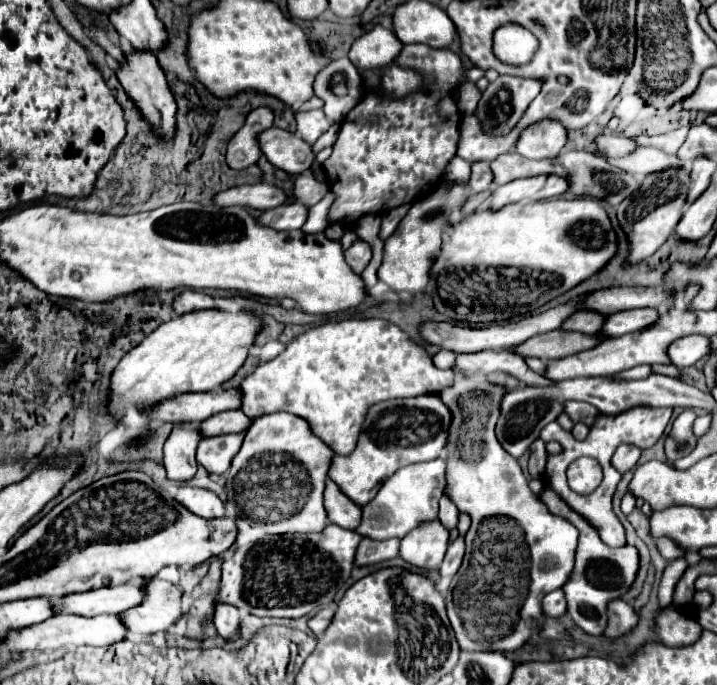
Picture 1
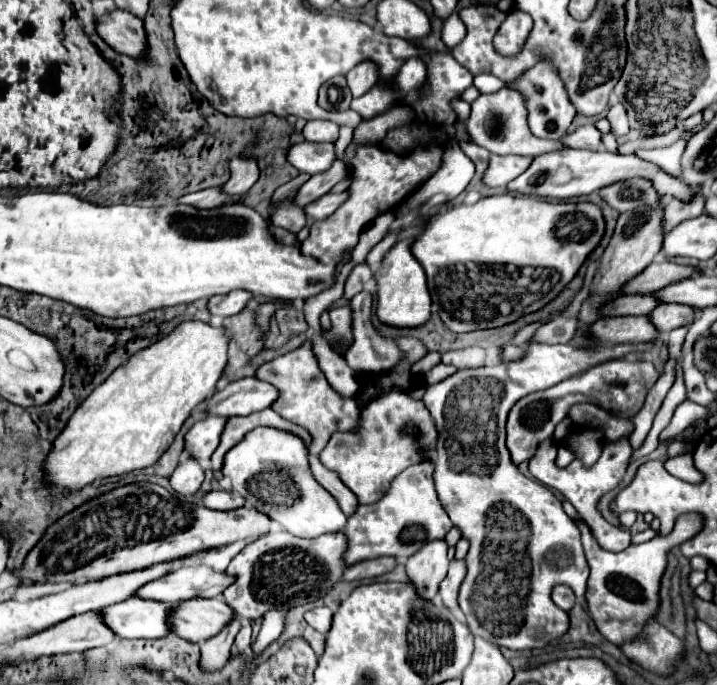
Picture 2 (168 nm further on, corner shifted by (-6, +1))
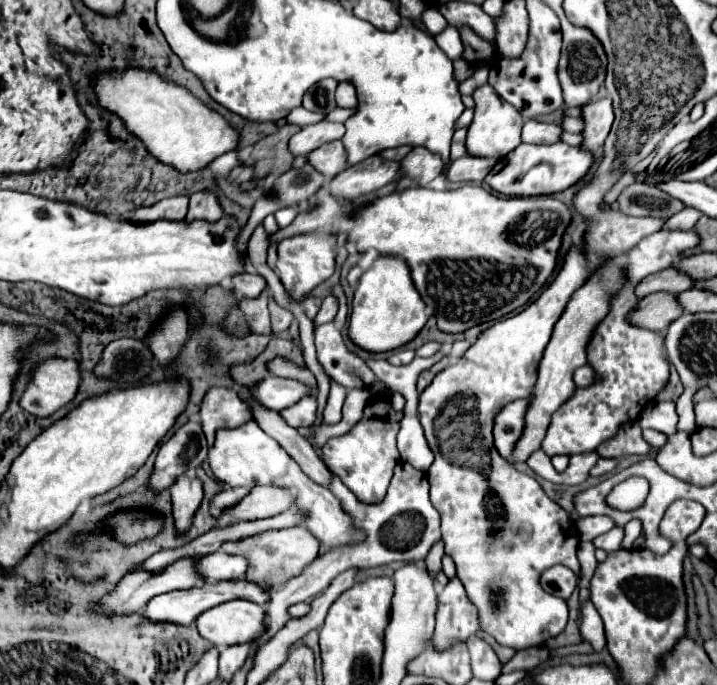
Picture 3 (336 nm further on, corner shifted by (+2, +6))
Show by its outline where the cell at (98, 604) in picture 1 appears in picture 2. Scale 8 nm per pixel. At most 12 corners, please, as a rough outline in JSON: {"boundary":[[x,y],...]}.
{"boundary":[[176,561],[170,575],[136,595],[162,603],[222,599],[236,577],[200,561]]}

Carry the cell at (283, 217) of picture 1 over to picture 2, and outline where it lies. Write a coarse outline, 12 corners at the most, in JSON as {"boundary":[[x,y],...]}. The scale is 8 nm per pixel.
{"boundary":[[348,191],[328,193],[304,207],[308,219],[326,219],[348,199]]}

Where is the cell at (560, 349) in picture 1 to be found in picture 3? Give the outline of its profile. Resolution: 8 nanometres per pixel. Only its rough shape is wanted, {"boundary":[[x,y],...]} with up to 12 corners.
{"boundary":[[656,292],[628,314],[638,328],[662,332],[682,314],[674,294]]}

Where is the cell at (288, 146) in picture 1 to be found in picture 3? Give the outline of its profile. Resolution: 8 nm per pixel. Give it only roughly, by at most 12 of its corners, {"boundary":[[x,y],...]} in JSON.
{"boundary":[[342,140],[326,142],[308,152],[312,164],[326,178],[346,168]]}

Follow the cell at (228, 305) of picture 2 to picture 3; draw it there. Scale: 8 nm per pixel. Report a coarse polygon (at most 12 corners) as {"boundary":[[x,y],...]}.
{"boundary":[[260,274],[232,278],[232,292],[258,298],[266,280]]}

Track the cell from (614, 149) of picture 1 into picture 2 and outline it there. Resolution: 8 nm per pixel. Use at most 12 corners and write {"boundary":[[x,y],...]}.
{"boundary":[[578,127],[560,141],[572,149],[596,151],[600,131]]}

